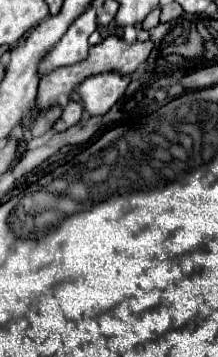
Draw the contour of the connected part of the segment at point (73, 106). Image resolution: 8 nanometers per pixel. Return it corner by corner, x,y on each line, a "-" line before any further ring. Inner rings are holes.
68,101
66,107
64,107
64,111
62,111
62,115
60,115
60,119
54,123
52,129
54,129
54,131
66,131
68,127
76,125
76,123
82,119
82,113
84,113
84,109
82,109
80,103

